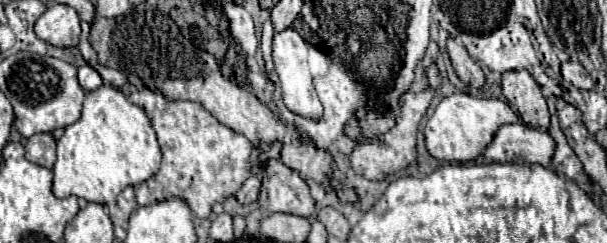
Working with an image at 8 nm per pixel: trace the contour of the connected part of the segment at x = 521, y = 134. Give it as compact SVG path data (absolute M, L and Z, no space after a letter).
M523 123L503 125L493 143L485 149L485 159L497 163L539 163L549 167L555 153L555 141L547 131Z

